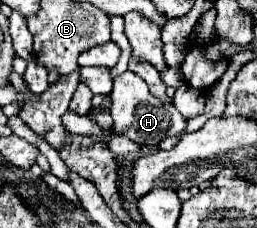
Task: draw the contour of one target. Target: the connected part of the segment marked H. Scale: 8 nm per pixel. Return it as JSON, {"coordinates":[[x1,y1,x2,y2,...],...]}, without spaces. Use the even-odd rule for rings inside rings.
{"coordinates":[[131,70,119,74,113,80,113,90,109,94,109,114,113,118,113,132,127,136,143,148,155,148,163,138,175,136,185,128,185,120,177,112,177,108,173,104,163,104,161,100,157,100,149,92,145,80]]}

